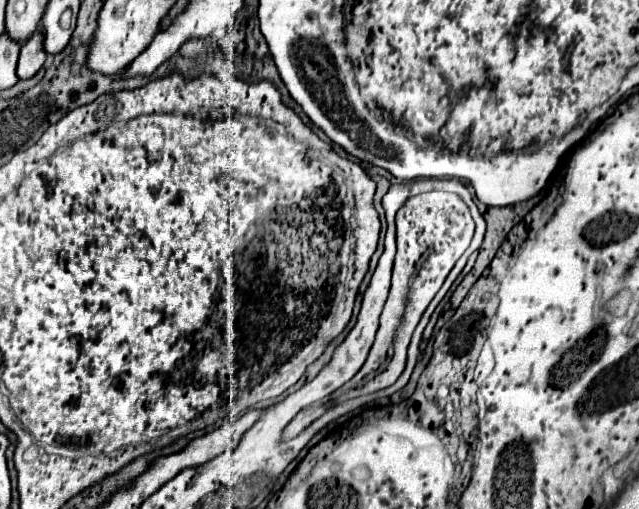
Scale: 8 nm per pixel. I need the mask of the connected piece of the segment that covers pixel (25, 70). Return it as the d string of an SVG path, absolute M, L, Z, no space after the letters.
M38 28L22 46L20 60L16 74L18 78L32 78L46 62L46 50L44 50L44 30Z

